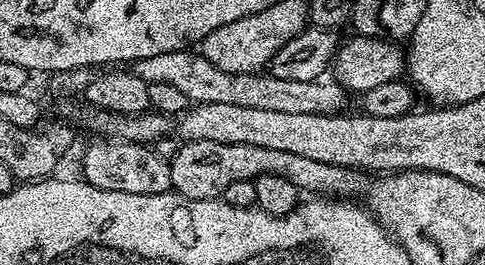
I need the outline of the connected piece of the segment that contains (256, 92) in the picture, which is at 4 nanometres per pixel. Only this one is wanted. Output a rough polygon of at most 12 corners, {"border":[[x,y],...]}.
{"border":[[197,50],[135,59],[145,83],[191,103],[345,112],[337,81],[228,73]]}

